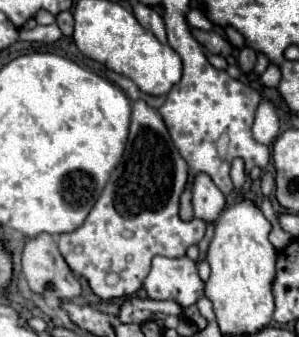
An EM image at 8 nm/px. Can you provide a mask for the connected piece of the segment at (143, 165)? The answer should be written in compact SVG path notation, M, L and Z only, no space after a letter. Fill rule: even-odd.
M132 104L132 124L130 124L130 136L126 144L126 152L112 172L104 192L92 206L88 218L80 228L68 234L58 236L58 248L68 262L68 266L74 270L76 276L84 276L90 282L90 288L94 294L100 298L128 298L134 294L144 278L148 276L150 262L156 254L168 256L168 258L178 258L186 254L186 248L192 244L198 244L204 238L204 232L208 228L206 220L192 218L192 220L182 220L178 216L180 208L180 196L182 188L188 184L188 164L182 160L178 148L174 148L174 142L170 140L168 128L162 118L156 116L148 104Z

